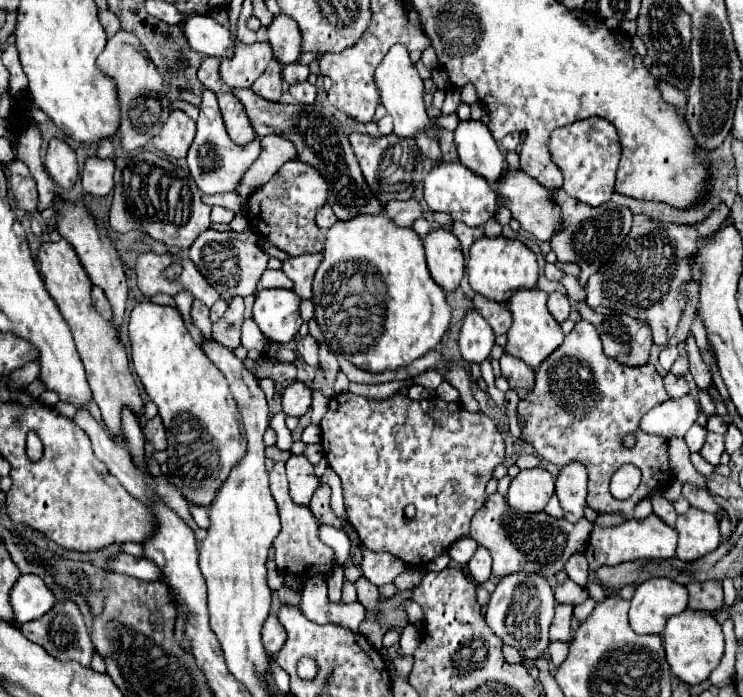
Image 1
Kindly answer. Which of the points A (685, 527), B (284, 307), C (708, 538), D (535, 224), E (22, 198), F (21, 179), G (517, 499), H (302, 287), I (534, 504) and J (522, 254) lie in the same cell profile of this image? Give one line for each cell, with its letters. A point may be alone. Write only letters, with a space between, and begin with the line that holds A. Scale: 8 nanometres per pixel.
A C
B
D
E F
G I
H
J

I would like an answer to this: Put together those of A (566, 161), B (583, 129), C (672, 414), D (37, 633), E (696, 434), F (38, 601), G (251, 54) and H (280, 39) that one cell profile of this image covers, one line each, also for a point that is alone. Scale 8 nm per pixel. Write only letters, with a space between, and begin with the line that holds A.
A B
C
D
E
F
G
H

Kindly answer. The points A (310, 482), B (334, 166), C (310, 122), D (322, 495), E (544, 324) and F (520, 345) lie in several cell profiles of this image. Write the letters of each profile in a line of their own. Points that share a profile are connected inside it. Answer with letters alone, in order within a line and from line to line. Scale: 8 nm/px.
A
B C
D
E F

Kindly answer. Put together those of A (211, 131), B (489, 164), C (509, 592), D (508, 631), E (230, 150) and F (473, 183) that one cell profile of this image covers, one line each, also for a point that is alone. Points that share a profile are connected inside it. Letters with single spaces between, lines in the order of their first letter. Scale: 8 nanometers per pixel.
A E
B
C D
F

